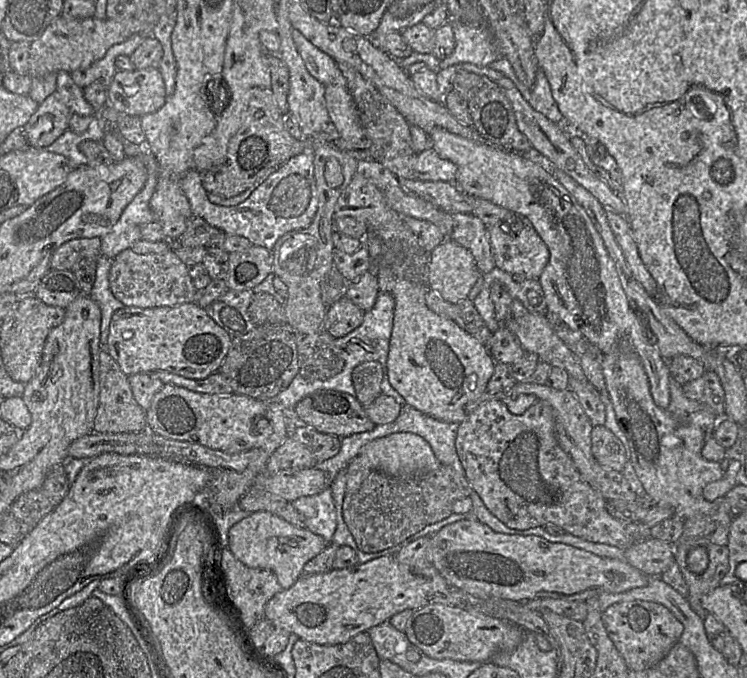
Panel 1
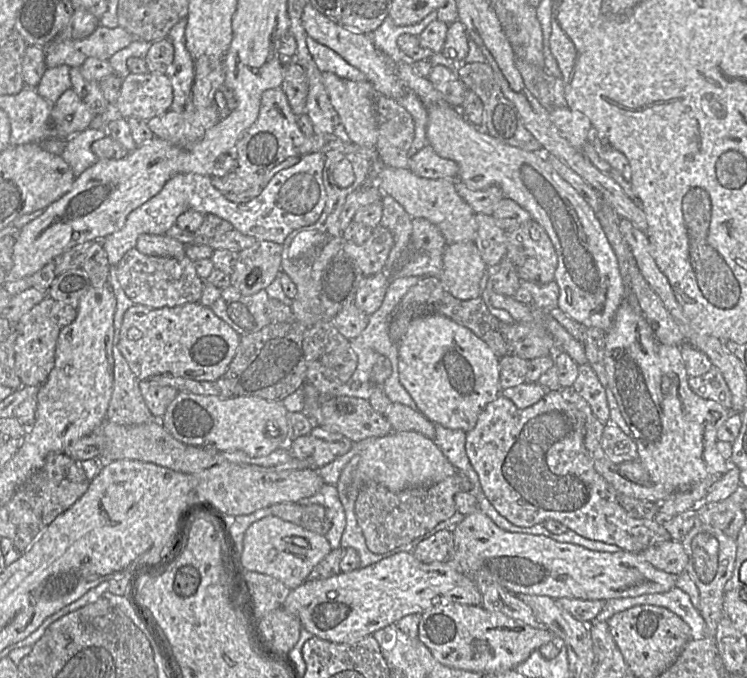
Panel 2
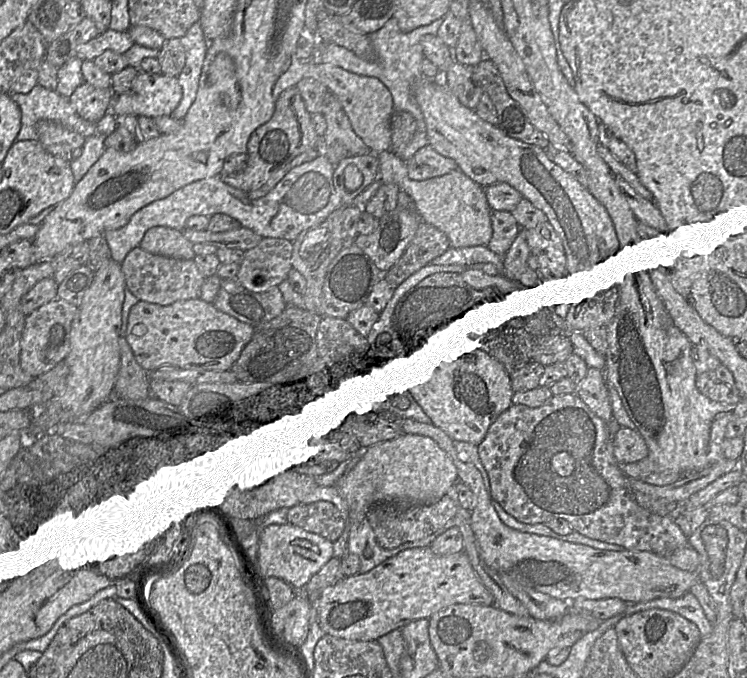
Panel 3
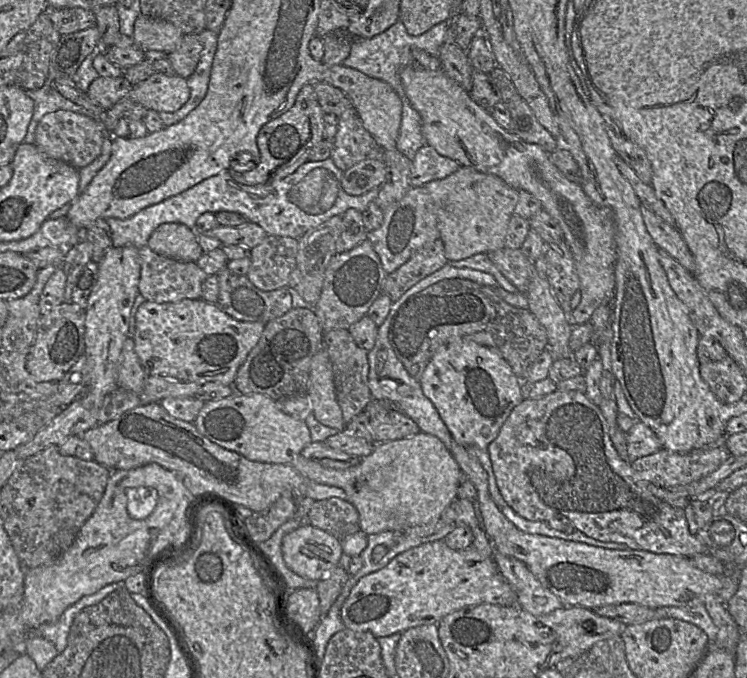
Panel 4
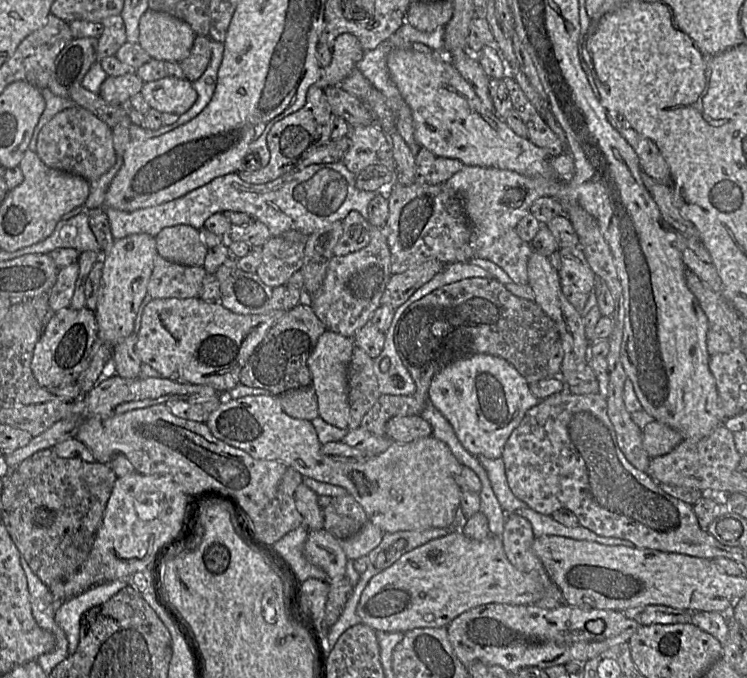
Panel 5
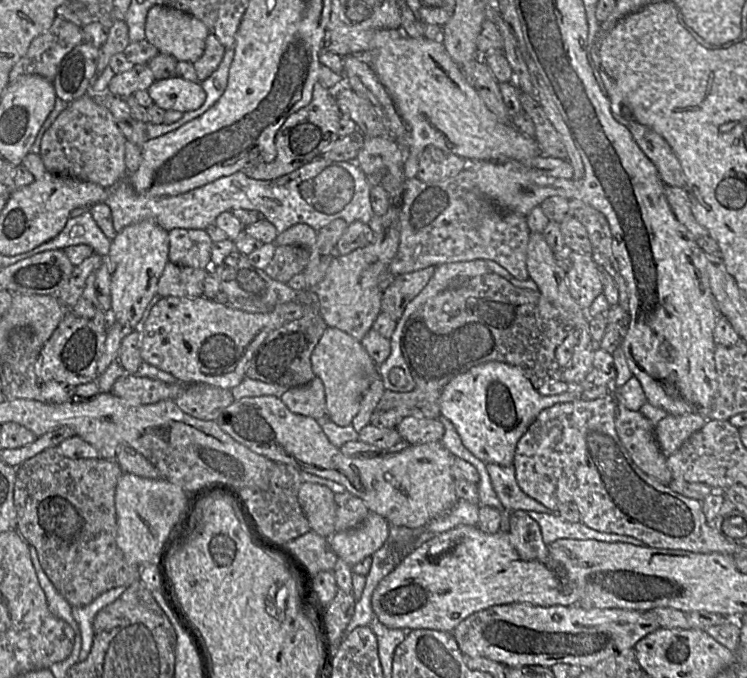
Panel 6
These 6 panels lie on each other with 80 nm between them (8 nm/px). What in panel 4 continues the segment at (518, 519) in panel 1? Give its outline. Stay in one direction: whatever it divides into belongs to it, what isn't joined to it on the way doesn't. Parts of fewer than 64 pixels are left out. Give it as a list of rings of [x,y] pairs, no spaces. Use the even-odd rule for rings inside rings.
[[[556,390],[539,399],[524,399],[517,405],[501,427],[497,437],[488,445],[493,473],[501,496],[519,516],[529,521],[547,522],[557,514],[569,518],[575,528],[585,535],[603,542],[616,542],[627,545],[633,550],[645,550],[657,554],[674,554],[677,556],[692,557],[696,554],[709,554],[708,547],[689,531],[684,509],[671,506],[657,498],[649,490],[649,482],[639,477],[630,463],[624,461],[617,452],[611,436],[608,421],[599,406],[590,401],[583,392]]]

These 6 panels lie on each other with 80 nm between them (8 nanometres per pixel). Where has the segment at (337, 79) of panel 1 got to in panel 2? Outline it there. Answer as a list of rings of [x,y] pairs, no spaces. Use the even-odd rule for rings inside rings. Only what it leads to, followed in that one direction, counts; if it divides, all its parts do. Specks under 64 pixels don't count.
[[[307,36],[307,48],[321,73],[332,72],[340,78],[351,81],[365,81],[366,76],[350,65],[334,50]]]

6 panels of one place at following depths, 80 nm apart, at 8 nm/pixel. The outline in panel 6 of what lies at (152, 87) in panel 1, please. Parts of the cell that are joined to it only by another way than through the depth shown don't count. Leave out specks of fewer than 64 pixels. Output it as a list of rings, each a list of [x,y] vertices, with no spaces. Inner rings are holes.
[[[172,77],[156,80],[147,89],[155,105],[165,111],[182,113],[196,110],[203,105],[206,93],[199,83]]]

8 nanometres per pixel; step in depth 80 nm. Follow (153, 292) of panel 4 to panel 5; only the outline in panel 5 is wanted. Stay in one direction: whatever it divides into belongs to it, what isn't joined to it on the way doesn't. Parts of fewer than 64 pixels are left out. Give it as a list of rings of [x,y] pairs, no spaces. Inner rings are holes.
[[[157,254],[148,283],[148,295],[153,299],[200,298],[206,273],[203,266],[178,264]]]

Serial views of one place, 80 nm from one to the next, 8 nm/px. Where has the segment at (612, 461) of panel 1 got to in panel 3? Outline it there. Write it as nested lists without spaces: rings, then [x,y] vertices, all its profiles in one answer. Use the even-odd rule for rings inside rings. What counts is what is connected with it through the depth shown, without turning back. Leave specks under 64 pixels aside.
[[[621,427],[613,436],[615,459],[619,464],[636,462],[648,456],[648,447],[641,434],[631,428]]]

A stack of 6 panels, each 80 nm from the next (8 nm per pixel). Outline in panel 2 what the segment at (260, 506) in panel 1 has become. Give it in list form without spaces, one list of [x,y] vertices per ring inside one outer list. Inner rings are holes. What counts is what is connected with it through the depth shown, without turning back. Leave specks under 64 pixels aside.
[[[280,503],[268,508],[273,516],[323,536],[331,528],[326,509],[318,504],[303,506],[298,503]]]

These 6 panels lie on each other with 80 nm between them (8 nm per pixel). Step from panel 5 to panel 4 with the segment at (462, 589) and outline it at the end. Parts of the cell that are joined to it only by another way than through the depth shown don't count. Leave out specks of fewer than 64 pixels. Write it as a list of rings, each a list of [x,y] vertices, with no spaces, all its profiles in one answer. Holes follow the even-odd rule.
[[[440,540],[400,553],[384,568],[362,577],[344,601],[340,617],[347,629],[368,631],[378,638],[417,626],[437,625],[448,614],[479,604],[518,607],[518,599],[501,575],[493,557],[483,556],[473,547],[453,550]]]

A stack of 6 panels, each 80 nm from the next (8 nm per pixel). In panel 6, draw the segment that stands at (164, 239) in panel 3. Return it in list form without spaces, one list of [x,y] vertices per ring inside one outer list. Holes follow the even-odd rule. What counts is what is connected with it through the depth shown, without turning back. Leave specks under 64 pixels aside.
[[[174,228],[168,231],[169,261],[185,267],[208,270],[213,241],[205,230]]]

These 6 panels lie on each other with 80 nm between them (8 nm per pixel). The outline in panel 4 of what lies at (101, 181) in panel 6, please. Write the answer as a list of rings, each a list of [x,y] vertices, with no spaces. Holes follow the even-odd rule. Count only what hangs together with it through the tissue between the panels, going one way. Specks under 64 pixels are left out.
[[[60,110],[46,114],[35,131],[36,146],[48,157],[66,162],[76,169],[93,163],[101,154],[104,137],[97,121],[73,111]]]

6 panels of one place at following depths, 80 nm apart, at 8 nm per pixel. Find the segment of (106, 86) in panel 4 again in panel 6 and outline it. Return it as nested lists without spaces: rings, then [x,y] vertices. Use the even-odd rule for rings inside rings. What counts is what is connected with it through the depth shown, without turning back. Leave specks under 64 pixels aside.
[[[140,64],[129,71],[115,74],[107,88],[114,96],[128,98],[137,91],[147,90],[156,80],[148,65]]]

